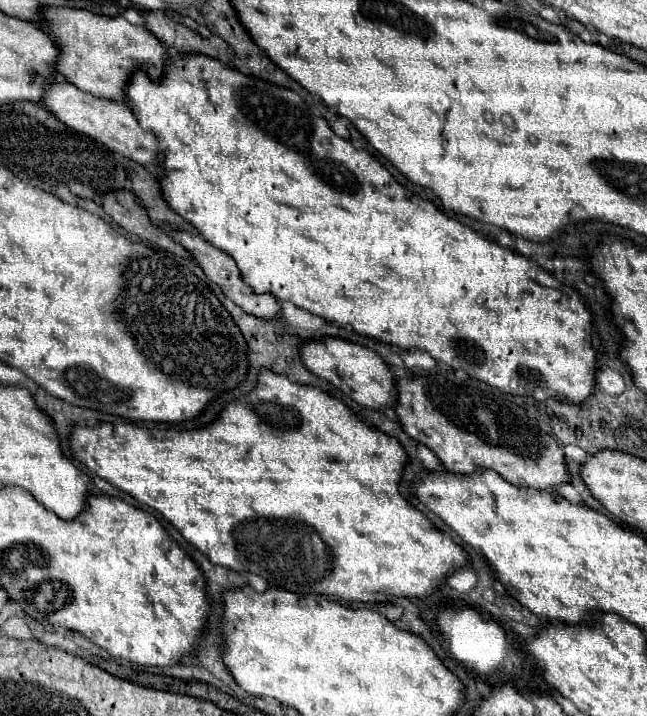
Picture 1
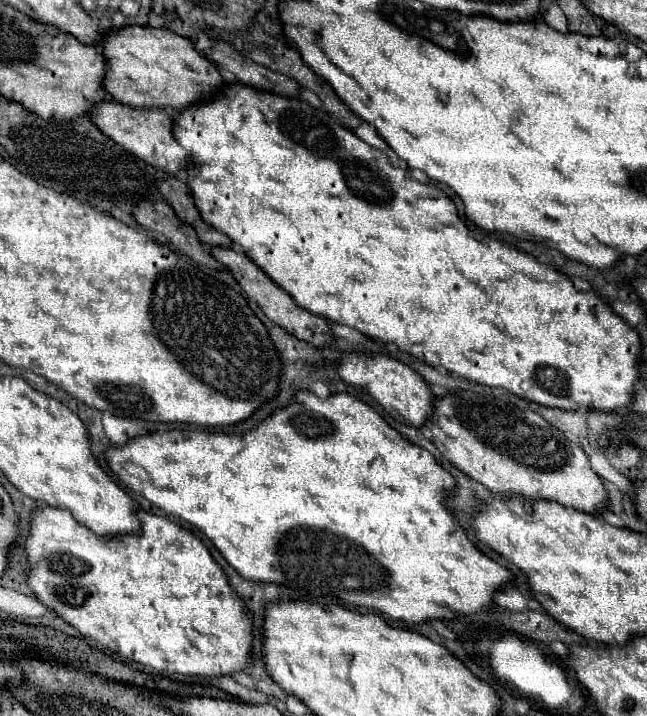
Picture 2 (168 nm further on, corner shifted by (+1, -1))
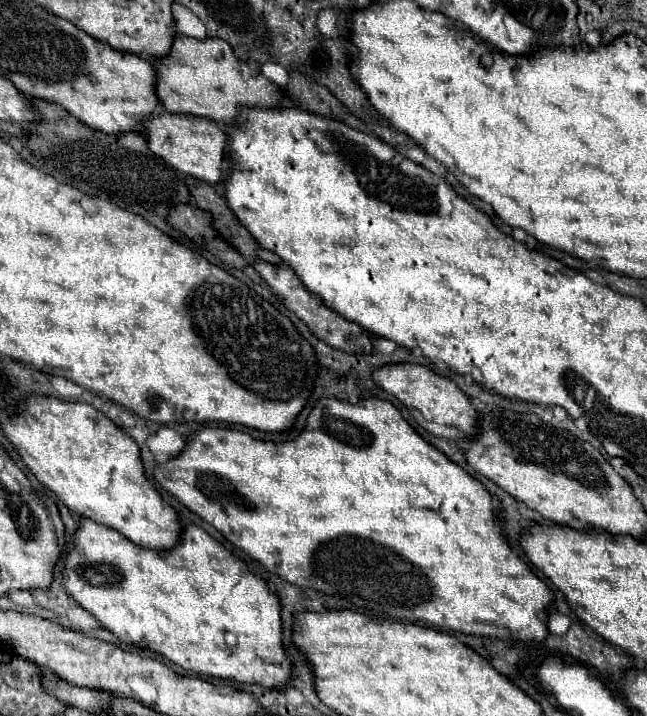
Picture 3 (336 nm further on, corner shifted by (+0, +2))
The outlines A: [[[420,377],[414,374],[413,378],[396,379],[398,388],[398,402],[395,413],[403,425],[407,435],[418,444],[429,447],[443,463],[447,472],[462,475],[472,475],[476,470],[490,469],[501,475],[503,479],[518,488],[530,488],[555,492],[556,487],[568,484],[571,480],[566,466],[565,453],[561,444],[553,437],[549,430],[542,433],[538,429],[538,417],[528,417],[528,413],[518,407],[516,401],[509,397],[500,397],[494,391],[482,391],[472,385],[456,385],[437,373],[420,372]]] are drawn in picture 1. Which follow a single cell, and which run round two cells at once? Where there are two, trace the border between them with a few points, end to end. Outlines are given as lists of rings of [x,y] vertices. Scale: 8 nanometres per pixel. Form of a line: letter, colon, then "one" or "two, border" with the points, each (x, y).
A: one

